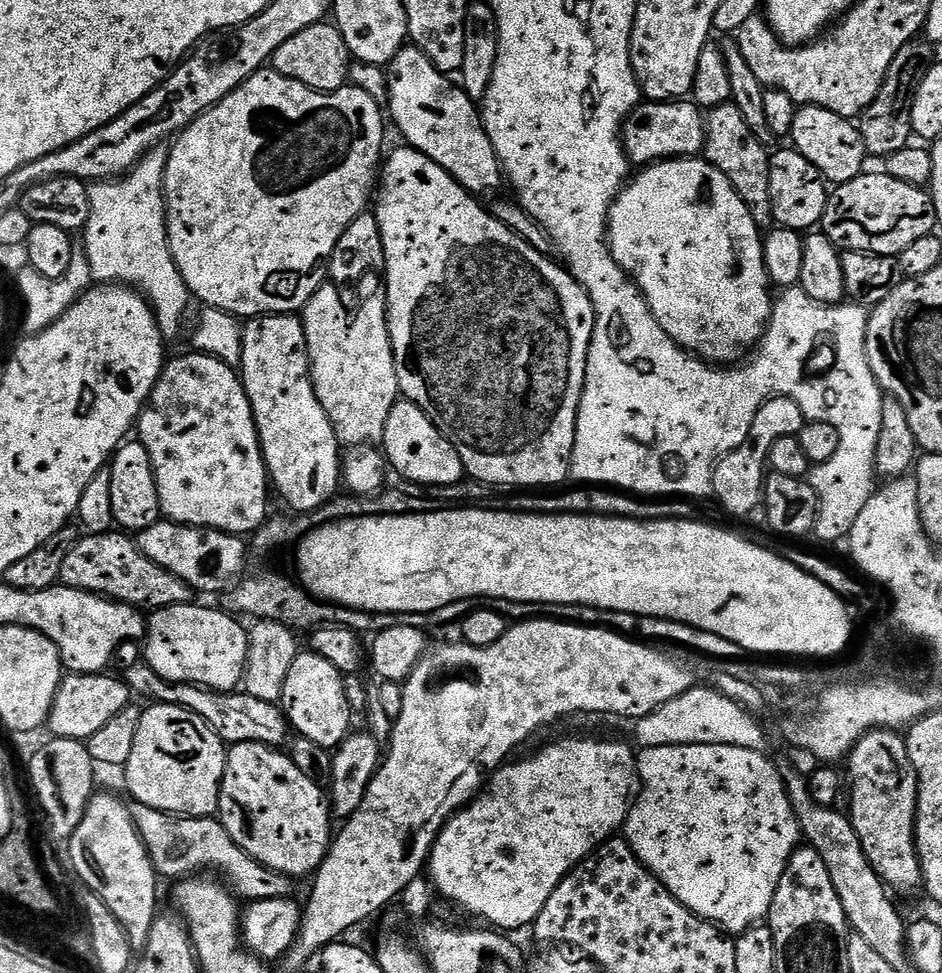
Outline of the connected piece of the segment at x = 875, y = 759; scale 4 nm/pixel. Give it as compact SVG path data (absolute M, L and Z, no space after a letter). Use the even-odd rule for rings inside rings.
M896 730L868 732L852 747L846 760L847 764L846 780L850 785L850 792L852 788L850 819L854 826L854 834L858 834L858 842L862 842L862 850L870 866L893 893L919 893L924 882L920 859L916 853L916 799L920 796L920 783L910 762L907 739Z

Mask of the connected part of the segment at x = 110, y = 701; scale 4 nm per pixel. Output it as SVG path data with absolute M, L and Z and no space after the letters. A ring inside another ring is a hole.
M77 672L61 679L46 725L47 731L52 731L53 737L87 742L97 730L106 726L106 722L110 722L110 718L114 718L114 714L118 714L118 710L129 707L131 700L128 699L133 699L134 693L119 675L108 675Z

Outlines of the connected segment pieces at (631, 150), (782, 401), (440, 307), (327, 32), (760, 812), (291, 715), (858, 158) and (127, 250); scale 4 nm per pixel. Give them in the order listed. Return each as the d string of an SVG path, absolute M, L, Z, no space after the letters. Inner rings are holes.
M691 99L648 100L637 104L636 109L624 119L620 128L620 143L624 145L624 153L632 166L696 158L704 151L704 122L701 109Z
M774 396L759 408L754 416L750 433L742 446L723 456L712 469L711 486L715 500L732 516L746 516L759 509L763 499L763 486L770 447L780 438L797 437L806 421L801 407L793 399Z
M400 146L397 152L390 152L387 153L378 176L374 211L378 230L382 230L382 276L388 279L388 333L394 350L403 399L419 406L430 418L430 422L438 426L438 430L452 443L454 450L458 450L465 473L473 481L489 486L513 484L516 488L536 488L539 484L563 485L570 476L578 406L586 378L588 347L592 341L596 321L586 290L574 279L567 267L561 266L555 259L552 261L552 258L532 248L518 234L510 231L498 218L491 215L484 204L482 206L476 201L479 199L473 193L467 192L449 172L442 170L442 166L426 158L426 154L407 146Z
M321 22L306 26L306 30L294 34L294 38L289 38L287 42L282 42L282 46L274 50L270 68L294 82L302 82L302 86L313 88L315 92L337 92L349 83L353 63L346 46L346 38L342 38L335 23Z
M654 746L643 749L636 761L636 770L639 787L641 784L644 789L641 792L639 789L634 803L629 807L628 819L622 829L623 839L628 841L636 857L668 887L670 894L674 894L674 898L682 902L682 906L686 906L702 919L712 921L717 928L729 934L739 934L747 928L757 927L767 917L774 902L774 890L778 882L782 882L782 874L793 852L802 844L800 822L790 806L790 798L784 780L780 777L779 767L775 763L772 765L764 755L763 751L755 752L742 746Z
M311 650L301 651L294 658L294 666L290 666L290 674L286 674L286 686L279 703L289 725L299 735L329 750L339 748L353 727L354 713L346 698L344 676L334 665L326 662L326 658Z
M805 104L797 107L790 144L815 166L829 185L839 186L858 178L864 171L866 153L859 127L849 117L834 114L822 106Z
M157 146L124 175L88 184L90 218L82 229L82 251L90 262L93 281L120 284L139 292L152 307L161 336L171 338L184 324L190 293L168 245L164 205L167 161L168 148Z

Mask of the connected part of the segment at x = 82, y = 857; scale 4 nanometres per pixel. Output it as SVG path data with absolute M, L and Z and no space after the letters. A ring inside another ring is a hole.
M93 795L82 822L78 822L78 830L67 840L66 848L73 870L85 884L83 887L106 902L106 910L118 918L133 950L143 950L150 936L150 926L154 926L158 915L158 873L138 834L129 805L124 805L116 796Z

